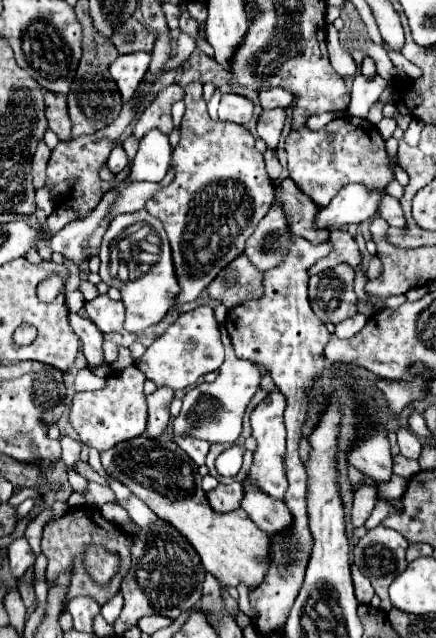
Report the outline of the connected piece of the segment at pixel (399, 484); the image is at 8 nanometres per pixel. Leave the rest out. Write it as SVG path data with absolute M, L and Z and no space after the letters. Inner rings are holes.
M392 475L390 481L383 483L378 488L378 497L384 499L400 499L405 493L408 479Z

